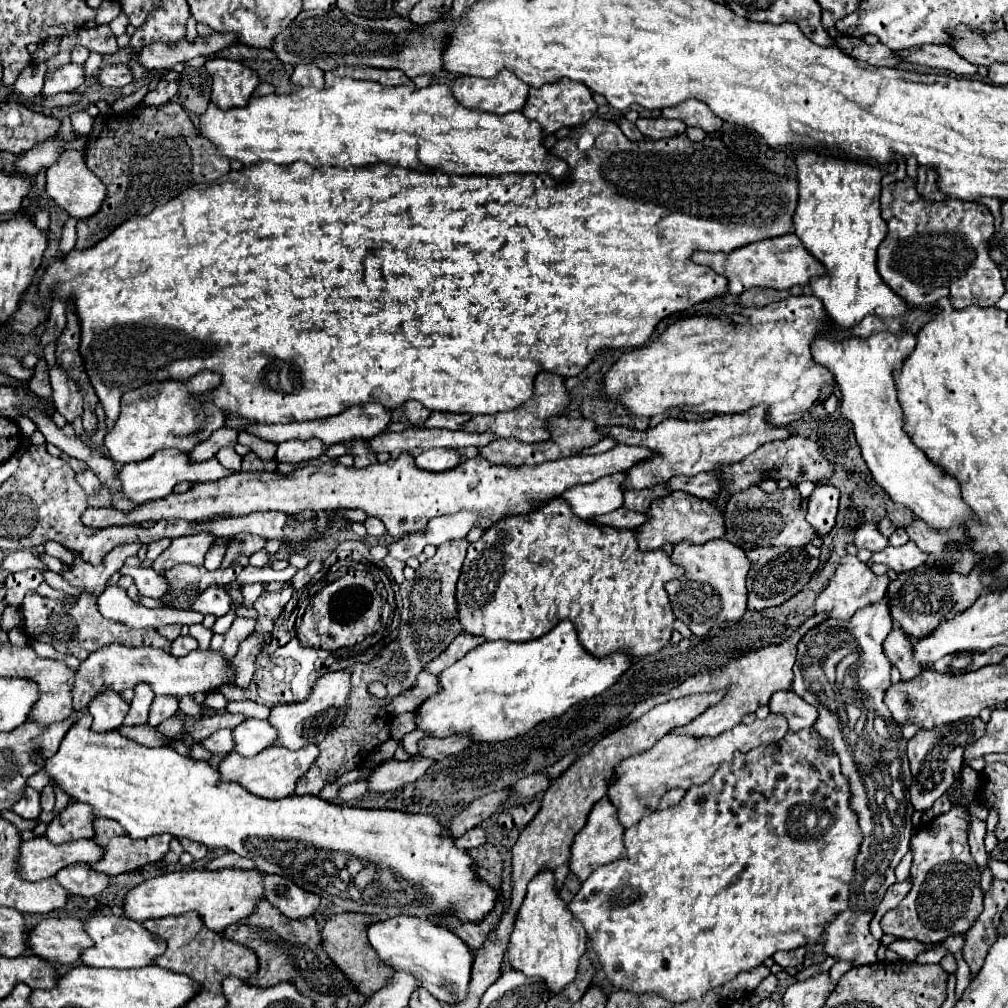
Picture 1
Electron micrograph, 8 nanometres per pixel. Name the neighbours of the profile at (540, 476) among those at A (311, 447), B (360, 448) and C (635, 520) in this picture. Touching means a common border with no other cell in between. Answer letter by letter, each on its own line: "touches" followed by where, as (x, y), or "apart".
A: touches (308, 462)
B: touches (365, 465)
C: apart

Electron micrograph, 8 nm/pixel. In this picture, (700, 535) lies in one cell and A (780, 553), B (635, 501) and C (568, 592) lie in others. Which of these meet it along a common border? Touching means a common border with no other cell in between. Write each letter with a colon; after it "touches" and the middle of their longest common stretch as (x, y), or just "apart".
A: apart
B: touches (657, 499)
C: touches (640, 548)

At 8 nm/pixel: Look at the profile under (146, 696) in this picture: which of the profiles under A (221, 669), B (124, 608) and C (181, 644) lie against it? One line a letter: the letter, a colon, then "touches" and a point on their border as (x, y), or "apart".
A: touches (148, 683)
B: apart
C: apart

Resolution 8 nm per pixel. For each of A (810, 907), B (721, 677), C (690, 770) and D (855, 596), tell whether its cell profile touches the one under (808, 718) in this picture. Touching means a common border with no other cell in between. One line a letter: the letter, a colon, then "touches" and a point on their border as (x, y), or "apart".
A: touches (800, 729)
B: touches (776, 693)
C: touches (783, 716)
D: apart

